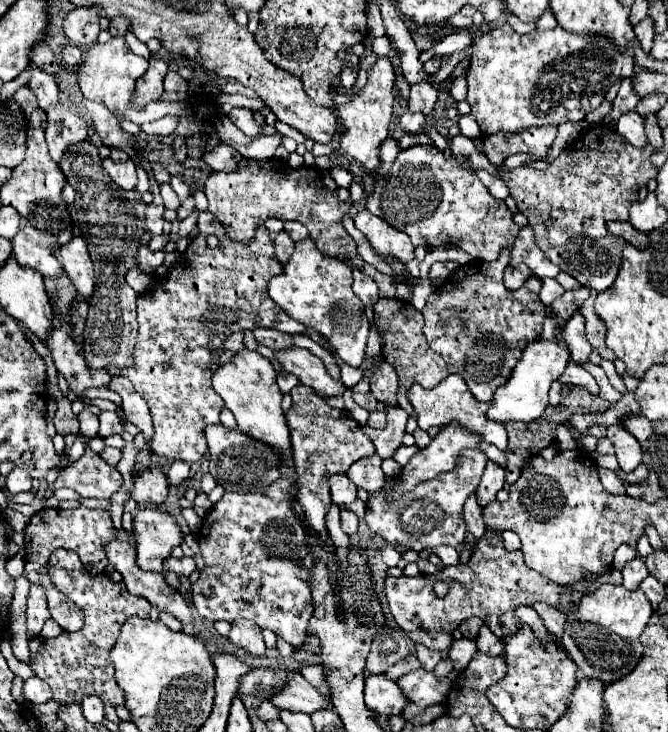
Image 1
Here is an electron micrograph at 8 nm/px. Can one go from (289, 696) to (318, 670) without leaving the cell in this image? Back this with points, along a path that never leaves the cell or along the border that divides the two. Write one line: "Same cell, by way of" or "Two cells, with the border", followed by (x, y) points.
Two cells, with the border (300, 672), (302, 677), (312, 687), (319, 689), (320, 693), (328, 697)

